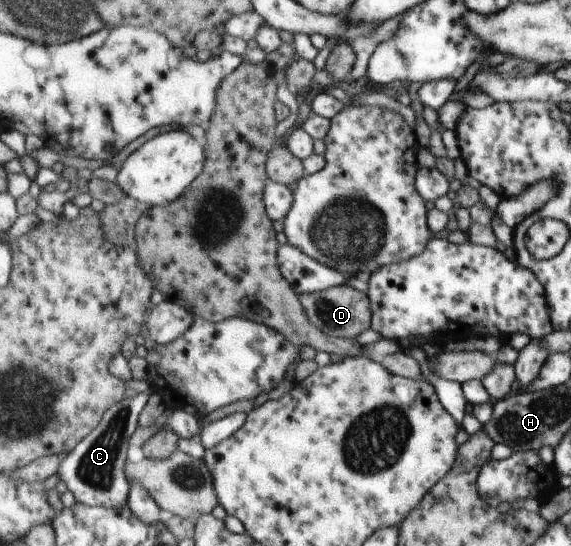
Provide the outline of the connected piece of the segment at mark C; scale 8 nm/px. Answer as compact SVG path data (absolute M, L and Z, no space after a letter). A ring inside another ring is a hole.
M140 392L133 398L124 398L107 409L100 425L62 459L59 479L66 483L67 489L74 493L78 502L115 510L128 506L131 492L131 483L125 472L128 445L130 437L140 427L139 417L148 405L151 395L152 393Z

